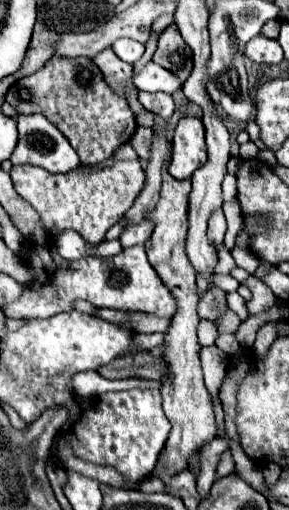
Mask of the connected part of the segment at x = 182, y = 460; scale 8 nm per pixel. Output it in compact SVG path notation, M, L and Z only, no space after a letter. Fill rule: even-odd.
M169 162L163 166L163 186L161 186L161 198L155 204L153 210L147 212L147 218L155 222L155 230L151 238L147 240L147 256L151 266L157 270L165 286L173 290L177 298L177 314L171 320L171 326L165 332L165 362L167 362L167 374L163 376L163 410L169 422L173 424L171 434L165 442L163 456L165 456L165 474L175 476L189 468L191 456L201 452L203 444L211 442L217 436L215 428L215 416L211 408L209 392L203 384L203 372L199 362L199 342L197 342L197 286L195 286L195 270L185 254L185 236L187 236L187 210L189 210L189 192L191 192L191 180L177 180L171 178L167 170Z

